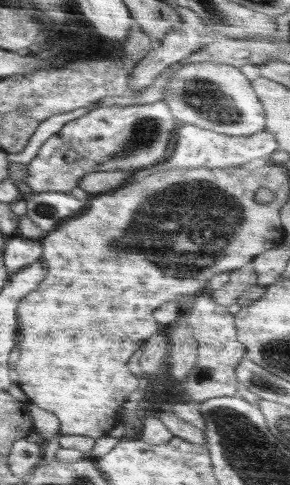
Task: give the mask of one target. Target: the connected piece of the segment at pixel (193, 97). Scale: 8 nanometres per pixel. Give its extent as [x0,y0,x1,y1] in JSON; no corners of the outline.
[163,64,265,136]

